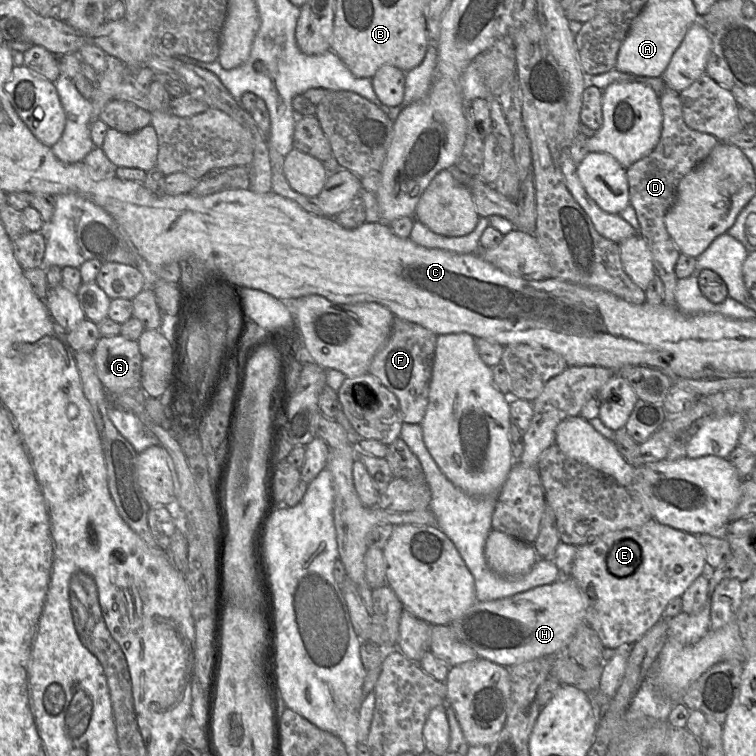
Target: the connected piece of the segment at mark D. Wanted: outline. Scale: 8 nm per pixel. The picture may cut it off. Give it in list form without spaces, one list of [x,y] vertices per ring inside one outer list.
[[[666,85],[664,92],[659,96],[659,101],[663,115],[659,143],[650,154],[627,169],[627,177],[630,204],[636,212],[640,225],[638,233],[644,238],[650,249],[655,273],[663,283],[663,302],[674,305],[678,280],[675,267],[681,252],[669,235],[664,218],[676,201],[681,180],[706,159],[712,149],[719,143],[719,140],[709,133],[695,130],[687,125],[683,114],[680,92]]]

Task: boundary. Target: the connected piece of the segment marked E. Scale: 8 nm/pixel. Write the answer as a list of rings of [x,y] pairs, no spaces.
[[[651,519],[639,528],[608,532],[595,539],[589,545],[579,546],[570,577],[576,582],[588,602],[586,622],[597,633],[605,649],[607,651],[615,651],[617,649],[629,649],[634,643],[636,643],[655,623],[663,617],[663,612],[667,604],[673,598],[681,597],[687,588],[694,582],[694,580],[707,571],[706,552],[699,541],[699,536],[673,529],[667,525],[659,523],[655,519]]]

